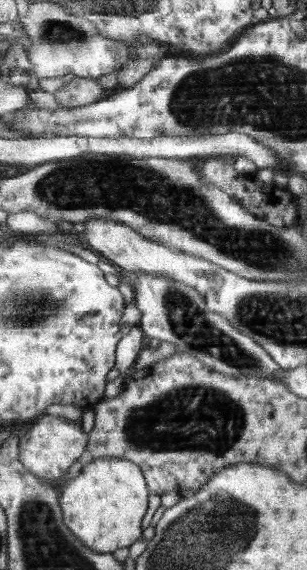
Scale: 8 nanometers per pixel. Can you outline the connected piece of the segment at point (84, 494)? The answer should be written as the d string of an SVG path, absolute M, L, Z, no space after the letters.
M119 457L94 458L76 477L63 483L60 503L64 510L65 525L89 548L101 554L133 546L143 536L143 518L149 510L150 492L144 470L137 463Z

